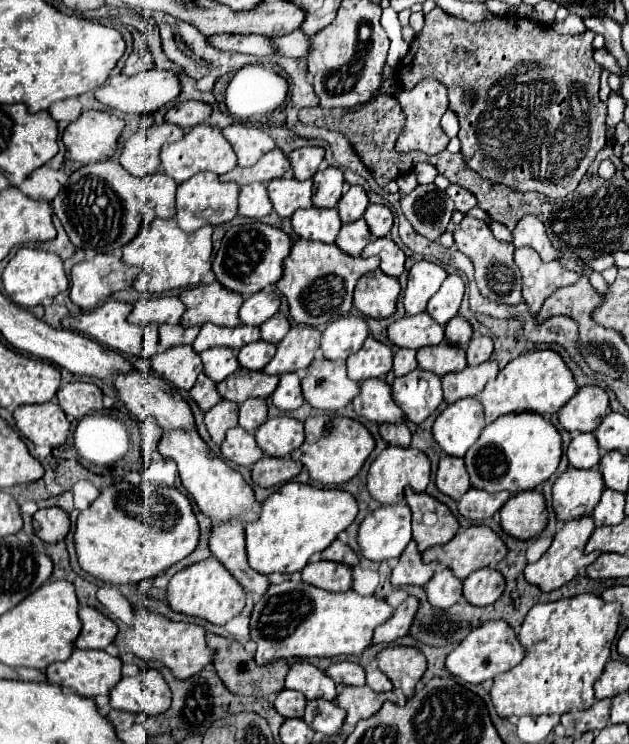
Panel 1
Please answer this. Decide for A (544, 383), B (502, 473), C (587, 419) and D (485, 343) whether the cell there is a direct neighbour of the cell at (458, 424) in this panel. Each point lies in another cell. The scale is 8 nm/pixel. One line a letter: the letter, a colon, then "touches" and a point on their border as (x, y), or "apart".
A: touches (483, 408)
B: touches (476, 440)
C: apart
D: apart

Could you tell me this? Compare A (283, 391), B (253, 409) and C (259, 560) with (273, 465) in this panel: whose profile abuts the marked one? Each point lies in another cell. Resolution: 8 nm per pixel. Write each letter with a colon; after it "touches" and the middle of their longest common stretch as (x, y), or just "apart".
A: apart
B: apart
C: touches (284, 483)

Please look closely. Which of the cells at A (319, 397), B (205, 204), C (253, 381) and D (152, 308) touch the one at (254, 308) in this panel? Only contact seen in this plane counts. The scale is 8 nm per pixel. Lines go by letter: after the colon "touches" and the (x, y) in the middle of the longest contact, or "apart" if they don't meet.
A: apart
B: apart
C: apart
D: apart

